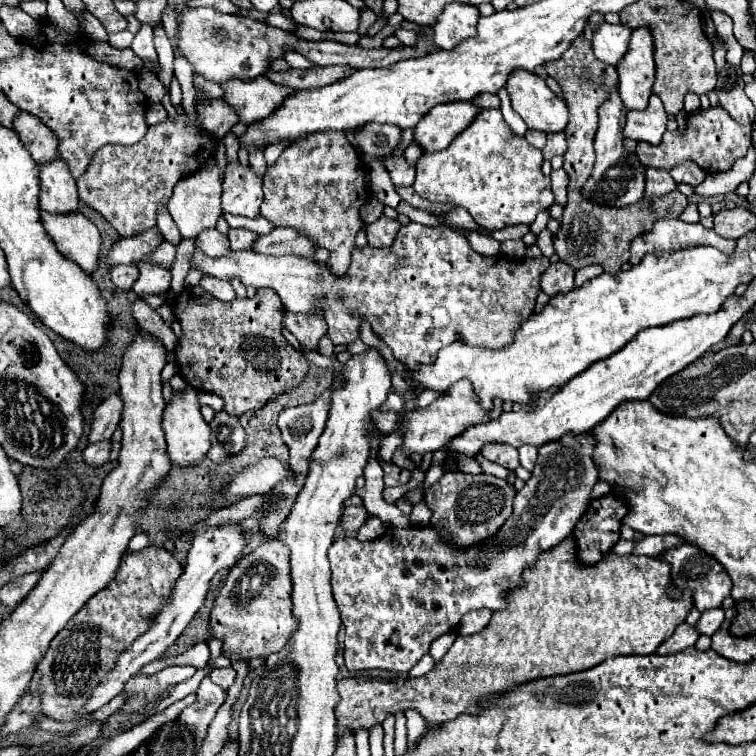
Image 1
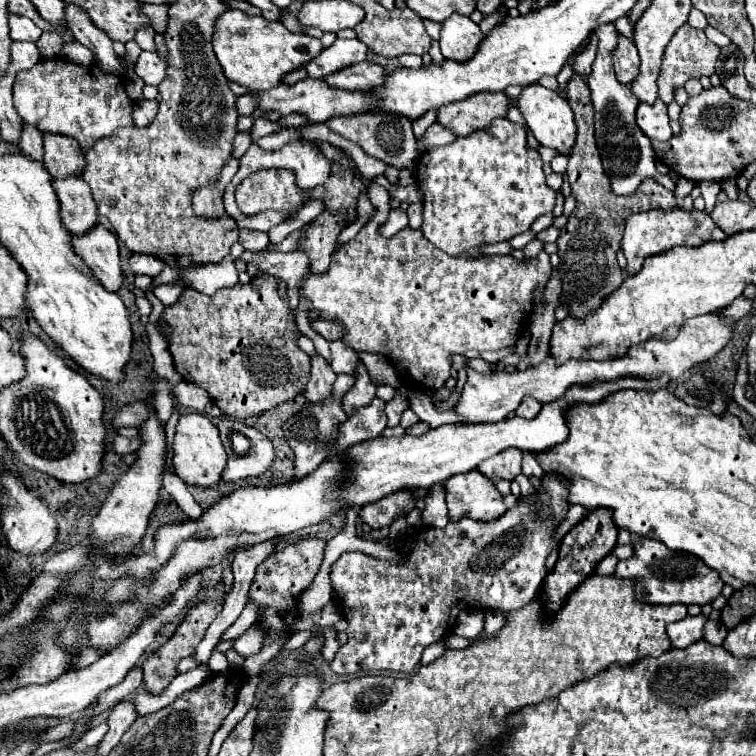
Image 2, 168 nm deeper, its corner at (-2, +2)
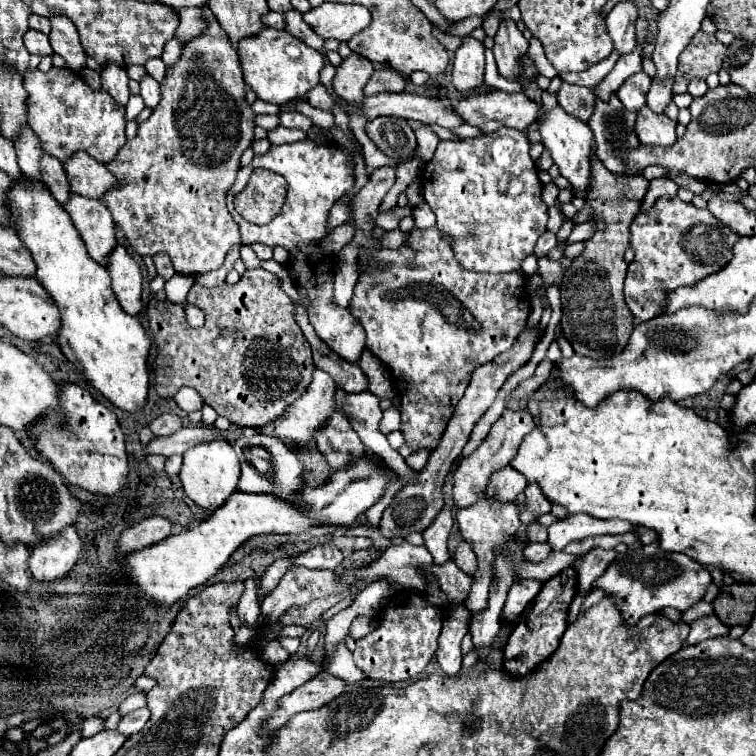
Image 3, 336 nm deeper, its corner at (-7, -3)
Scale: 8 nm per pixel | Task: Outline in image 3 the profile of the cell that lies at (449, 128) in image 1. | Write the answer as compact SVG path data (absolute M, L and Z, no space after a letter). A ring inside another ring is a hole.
M493 90L487 94L469 94L455 108L467 124L481 128L485 134L493 134L503 126L523 132L539 116L539 104L529 100L525 92L507 94Z

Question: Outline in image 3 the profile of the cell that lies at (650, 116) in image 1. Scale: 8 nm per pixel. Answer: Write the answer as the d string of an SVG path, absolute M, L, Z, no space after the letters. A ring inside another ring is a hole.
M647 106L637 112L635 120L635 134L641 144L659 144L659 146L673 146L675 136L675 122L669 120L665 114L655 114Z

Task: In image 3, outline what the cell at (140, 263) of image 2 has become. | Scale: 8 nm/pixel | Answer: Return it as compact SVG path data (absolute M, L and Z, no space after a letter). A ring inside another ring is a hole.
M155 254L153 256L153 262L157 266L157 274L163 276L165 280L169 280L175 274L175 270L171 266L171 258L167 258L167 254Z

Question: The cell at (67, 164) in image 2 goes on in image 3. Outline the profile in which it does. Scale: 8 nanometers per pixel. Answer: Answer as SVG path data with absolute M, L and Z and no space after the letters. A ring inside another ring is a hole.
M77 152L65 162L65 172L71 184L71 192L103 200L107 190L115 186L115 176L107 170L105 164L95 162L87 152Z

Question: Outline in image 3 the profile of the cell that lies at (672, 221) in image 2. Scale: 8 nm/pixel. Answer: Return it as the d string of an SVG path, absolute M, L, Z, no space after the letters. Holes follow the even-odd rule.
M661 196L649 212L637 214L631 224L631 248L635 250L635 260L629 264L625 278L625 300L631 314L645 322L659 316L667 306L667 294L677 290L679 286L693 286L703 280L707 274L719 272L727 262L731 262L731 250L739 234L731 232L731 228L723 226L707 208L695 208L691 202L683 202L677 196Z

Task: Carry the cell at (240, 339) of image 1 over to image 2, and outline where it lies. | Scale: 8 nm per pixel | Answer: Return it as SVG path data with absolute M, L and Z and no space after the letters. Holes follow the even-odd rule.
M252 279L248 285L238 283L238 285L232 287L232 289L222 289L222 291L218 291L218 293L214 293L212 297L208 297L208 295L204 295L204 293L192 289L192 287L184 287L180 299L178 299L172 307L166 307L164 313L162 313L162 319L172 327L172 339L170 339L170 343L168 343L168 349L170 349L170 353L172 353L176 371L182 375L184 381L196 383L196 385L200 385L202 389L206 389L208 395L210 395L210 399L212 399L212 401L220 407L220 411L222 411L224 415L228 415L228 417L248 419L248 417L260 415L260 413L264 413L264 411L268 411L268 409L272 409L272 407L276 407L276 405L280 405L280 403L284 403L284 401L288 401L288 399L294 399L296 395L304 393L304 389L306 389L306 381L308 381L308 377L310 377L310 357L298 347L298 335L300 335L300 333L298 333L298 327L294 327L294 323L292 323L292 319L290 319L290 307L278 297L276 287L278 287L278 281L276 281L276 279Z

